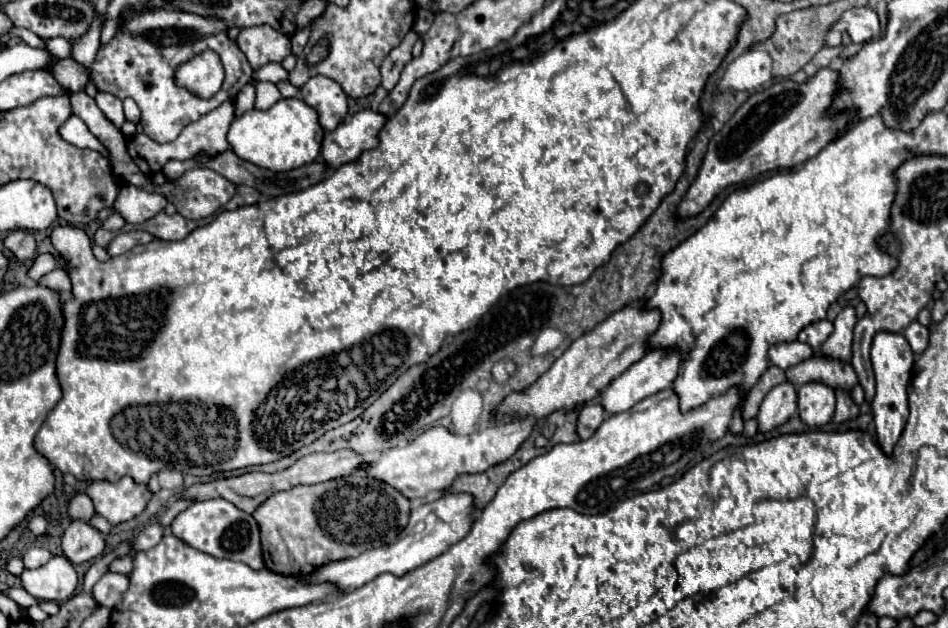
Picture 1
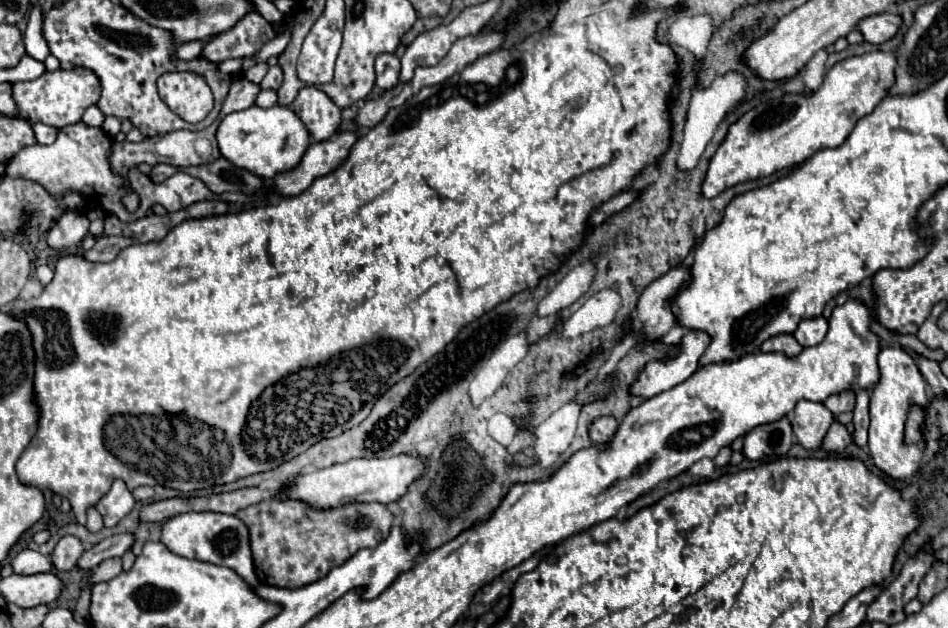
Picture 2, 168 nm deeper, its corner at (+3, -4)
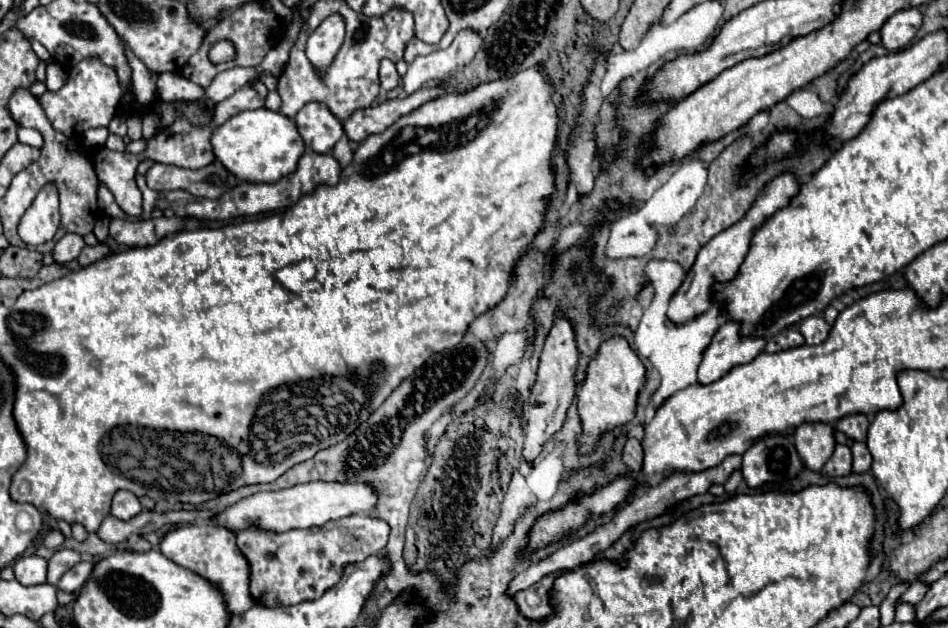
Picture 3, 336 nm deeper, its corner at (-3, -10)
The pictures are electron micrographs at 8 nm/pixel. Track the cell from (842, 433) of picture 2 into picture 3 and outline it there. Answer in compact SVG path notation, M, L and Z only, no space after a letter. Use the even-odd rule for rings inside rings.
M838 444L832 458L826 462L826 466L822 468L824 476L846 476L852 470L852 452L848 446Z

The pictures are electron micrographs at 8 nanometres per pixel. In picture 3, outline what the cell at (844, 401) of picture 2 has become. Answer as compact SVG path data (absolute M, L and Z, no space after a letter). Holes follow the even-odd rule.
M864 414L846 416L846 418L838 420L836 428L840 432L844 432L848 438L852 438L856 442L864 442L866 440L866 432L868 432L868 418Z

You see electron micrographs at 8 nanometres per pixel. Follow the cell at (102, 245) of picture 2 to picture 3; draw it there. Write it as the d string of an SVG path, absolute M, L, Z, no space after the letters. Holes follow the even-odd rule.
M98 242L96 246L84 246L80 256L78 256L78 264L80 266L88 266L88 264L92 264L92 262L96 262L96 260L108 256L108 254L110 254L110 248L106 244Z

